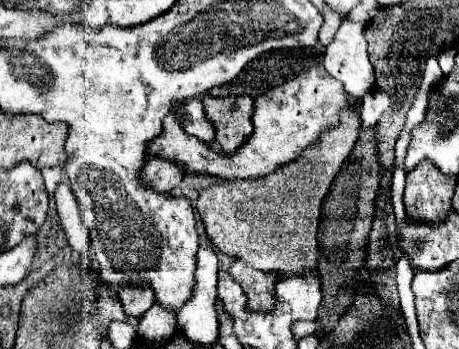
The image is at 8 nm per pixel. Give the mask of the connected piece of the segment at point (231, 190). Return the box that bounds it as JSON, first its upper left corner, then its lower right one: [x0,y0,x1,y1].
[196,103,360,279]

